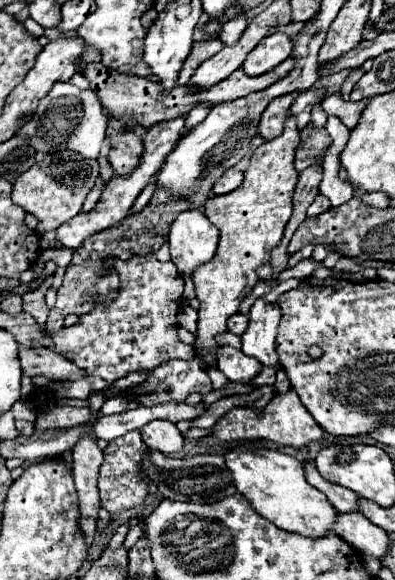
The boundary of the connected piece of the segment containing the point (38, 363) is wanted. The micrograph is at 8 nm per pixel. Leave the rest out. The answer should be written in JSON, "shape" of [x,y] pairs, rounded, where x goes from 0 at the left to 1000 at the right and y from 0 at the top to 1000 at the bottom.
{"shape":[[[48,593],[48,621],[58,641],[73,648],[109,645],[137,657],[192,657],[215,648],[180,621],[109,593]]]}

